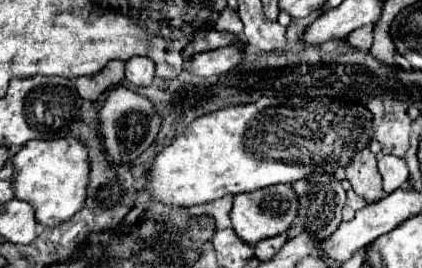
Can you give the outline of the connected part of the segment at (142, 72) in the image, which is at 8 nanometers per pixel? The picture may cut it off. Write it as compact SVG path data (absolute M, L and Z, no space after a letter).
M132 57L126 61L126 81L136 87L148 87L154 81L154 63L148 57Z

